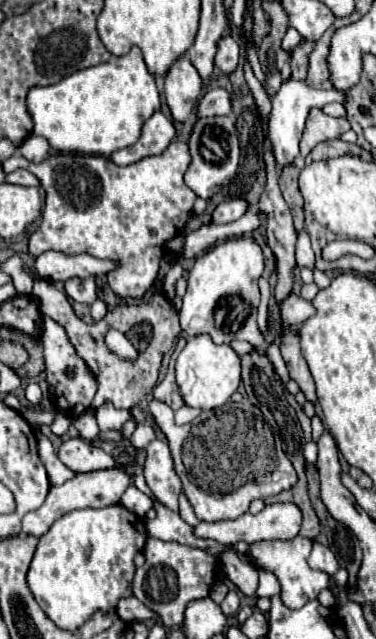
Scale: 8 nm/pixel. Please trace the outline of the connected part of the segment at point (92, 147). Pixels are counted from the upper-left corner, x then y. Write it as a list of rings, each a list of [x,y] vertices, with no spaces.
[[[134,46],[126,56],[118,56],[110,62],[74,72],[62,78],[62,82],[58,84],[36,86],[28,94],[28,110],[34,118],[34,134],[44,136],[54,150],[110,156],[116,150],[132,146],[140,138],[144,122],[156,110],[160,110],[160,92],[156,86],[156,78],[150,74],[150,70],[144,64],[142,52]]]

